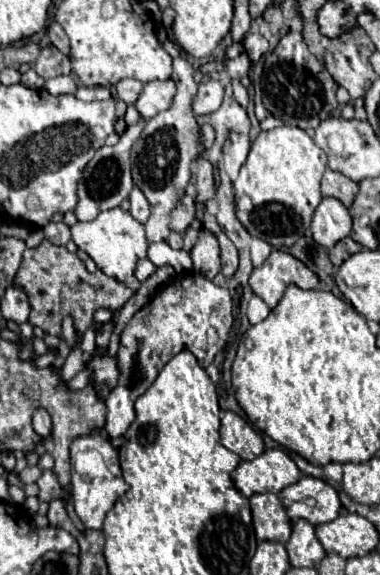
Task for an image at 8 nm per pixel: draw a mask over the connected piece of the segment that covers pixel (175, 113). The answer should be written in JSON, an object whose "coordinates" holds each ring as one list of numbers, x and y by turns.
{"coordinates":[[169,39,164,42,163,47,174,60,174,78,172,80,176,82,176,96,168,110,160,112,158,116,154,116,152,120,146,122,144,132,132,146,132,180,144,192,144,196,148,198,148,202,152,206,150,218,144,224,146,240,150,244,162,242,168,238,170,212,174,210,176,202,184,194,186,184,190,182,190,164,200,156,200,150,202,150,202,136,198,132,196,116,190,108,190,104,196,96,196,90,198,90,198,84,192,78,194,68,186,58,180,56,180,50]]}

